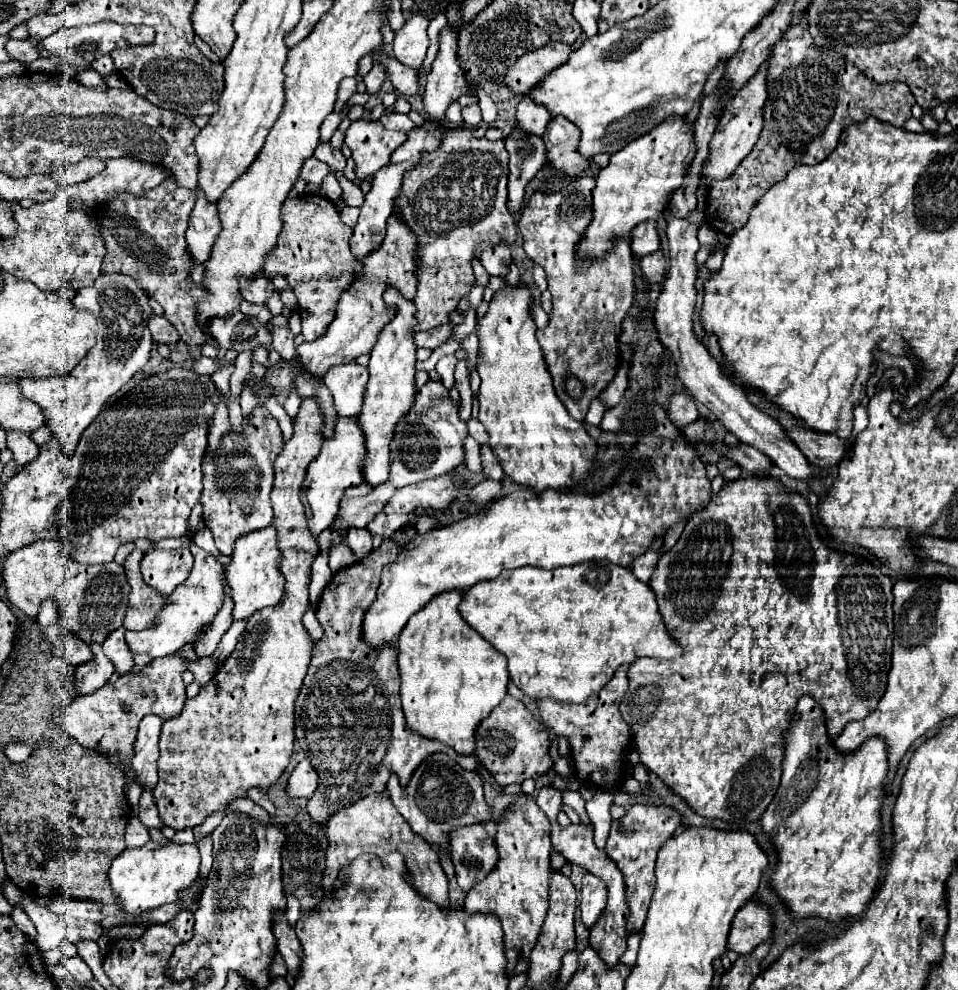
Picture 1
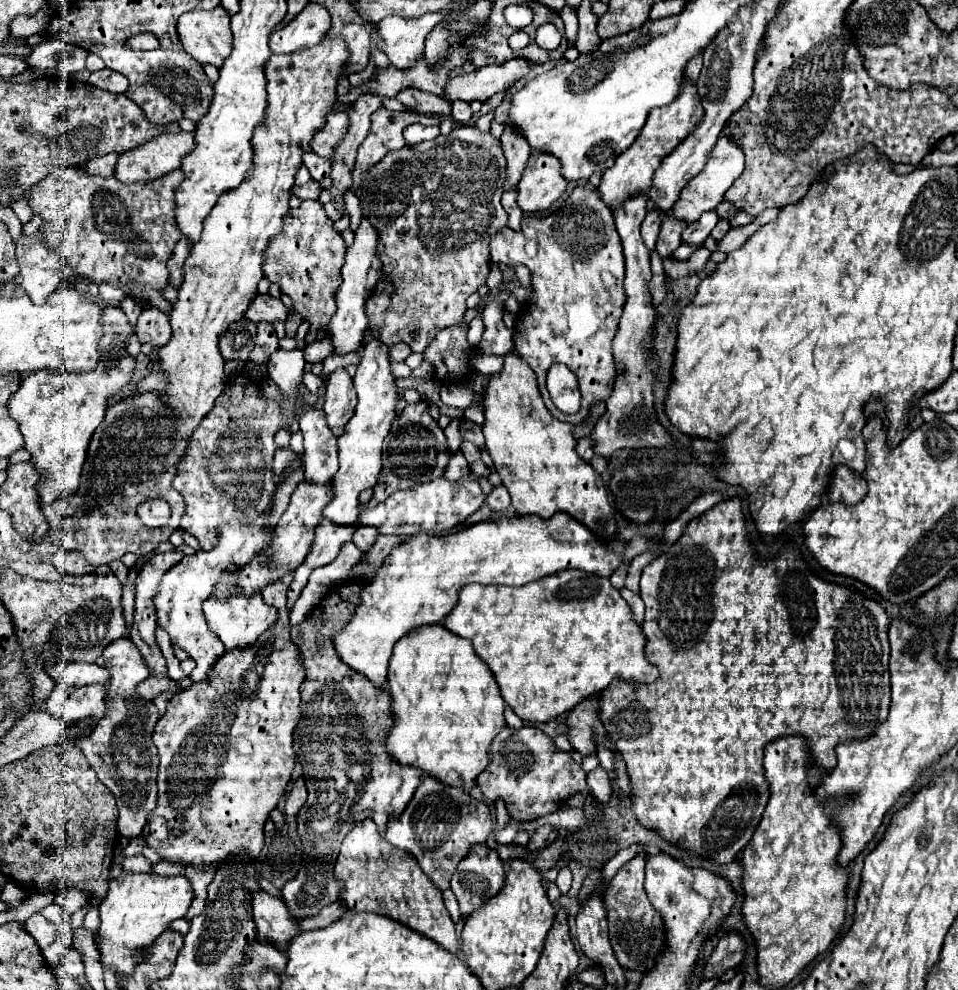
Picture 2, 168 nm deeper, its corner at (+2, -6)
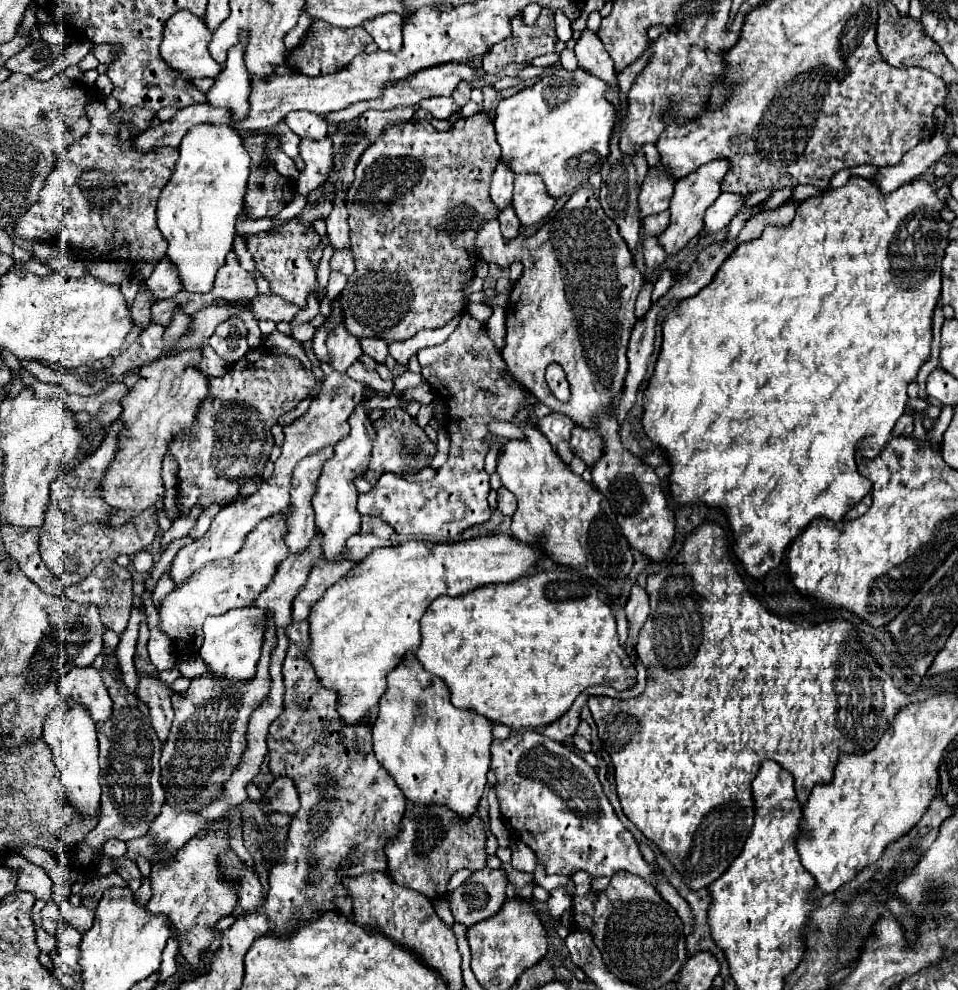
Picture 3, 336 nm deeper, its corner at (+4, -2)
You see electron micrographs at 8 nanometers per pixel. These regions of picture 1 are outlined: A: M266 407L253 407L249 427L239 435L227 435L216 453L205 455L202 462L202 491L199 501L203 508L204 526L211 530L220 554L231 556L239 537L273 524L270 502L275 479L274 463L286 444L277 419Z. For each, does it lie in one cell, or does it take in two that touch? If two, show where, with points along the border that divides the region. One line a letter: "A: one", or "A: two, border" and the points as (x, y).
A: one

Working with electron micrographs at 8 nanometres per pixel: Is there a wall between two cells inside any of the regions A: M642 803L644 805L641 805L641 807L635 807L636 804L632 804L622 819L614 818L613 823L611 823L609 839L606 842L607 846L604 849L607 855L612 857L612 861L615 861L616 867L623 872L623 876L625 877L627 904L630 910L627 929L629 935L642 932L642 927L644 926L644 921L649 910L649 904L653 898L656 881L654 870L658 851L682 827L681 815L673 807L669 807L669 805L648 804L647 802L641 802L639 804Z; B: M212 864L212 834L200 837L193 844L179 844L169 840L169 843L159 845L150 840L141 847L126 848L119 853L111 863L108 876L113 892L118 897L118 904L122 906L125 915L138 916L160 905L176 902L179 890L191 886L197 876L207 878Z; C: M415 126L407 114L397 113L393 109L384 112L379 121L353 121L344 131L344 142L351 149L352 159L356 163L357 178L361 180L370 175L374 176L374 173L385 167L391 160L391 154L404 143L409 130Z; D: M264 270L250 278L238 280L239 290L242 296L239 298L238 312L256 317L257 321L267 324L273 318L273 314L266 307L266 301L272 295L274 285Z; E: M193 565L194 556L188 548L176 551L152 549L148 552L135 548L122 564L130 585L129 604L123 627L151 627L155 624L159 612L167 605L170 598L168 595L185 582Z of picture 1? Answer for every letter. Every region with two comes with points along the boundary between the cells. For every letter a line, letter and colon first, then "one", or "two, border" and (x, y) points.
A: one
B: two, border (196, 842), (195, 844), (199, 851), (200, 875)
C: two, border (379, 120), (388, 129), (403, 129), (407, 132)
D: two, border (242, 296), (249, 301), (265, 304)
E: two, border (144, 552), (139, 565), (142, 578), (167, 596)

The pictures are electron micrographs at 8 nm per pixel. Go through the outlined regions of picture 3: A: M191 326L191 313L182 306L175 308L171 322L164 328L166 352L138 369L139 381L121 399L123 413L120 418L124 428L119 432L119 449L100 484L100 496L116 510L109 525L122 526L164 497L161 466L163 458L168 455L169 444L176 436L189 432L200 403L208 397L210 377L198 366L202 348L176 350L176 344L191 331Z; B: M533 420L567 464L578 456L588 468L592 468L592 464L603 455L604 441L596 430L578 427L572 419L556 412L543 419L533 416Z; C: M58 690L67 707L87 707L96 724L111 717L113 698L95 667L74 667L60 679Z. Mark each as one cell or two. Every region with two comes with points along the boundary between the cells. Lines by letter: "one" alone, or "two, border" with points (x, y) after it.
A: one
B: two, border (575, 425), (570, 431), (570, 438), (568, 440), (568, 445), (574, 455)
C: one

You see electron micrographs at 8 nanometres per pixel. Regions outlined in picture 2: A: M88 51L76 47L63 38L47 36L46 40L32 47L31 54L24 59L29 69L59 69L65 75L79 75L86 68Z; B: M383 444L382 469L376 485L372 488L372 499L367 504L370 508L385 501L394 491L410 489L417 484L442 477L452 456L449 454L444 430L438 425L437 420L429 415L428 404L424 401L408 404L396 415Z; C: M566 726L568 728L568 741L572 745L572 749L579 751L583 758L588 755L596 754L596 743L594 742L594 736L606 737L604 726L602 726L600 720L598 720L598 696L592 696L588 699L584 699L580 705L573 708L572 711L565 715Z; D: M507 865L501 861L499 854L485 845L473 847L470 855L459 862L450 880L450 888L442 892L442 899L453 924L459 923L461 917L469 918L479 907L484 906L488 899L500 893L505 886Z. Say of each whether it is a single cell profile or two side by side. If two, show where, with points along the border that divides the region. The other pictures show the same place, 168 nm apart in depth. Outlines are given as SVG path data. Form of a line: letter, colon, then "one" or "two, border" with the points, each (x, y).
A: one
B: one
C: one
D: two, border (450, 887), (456, 899), (458, 911), (462, 916)

